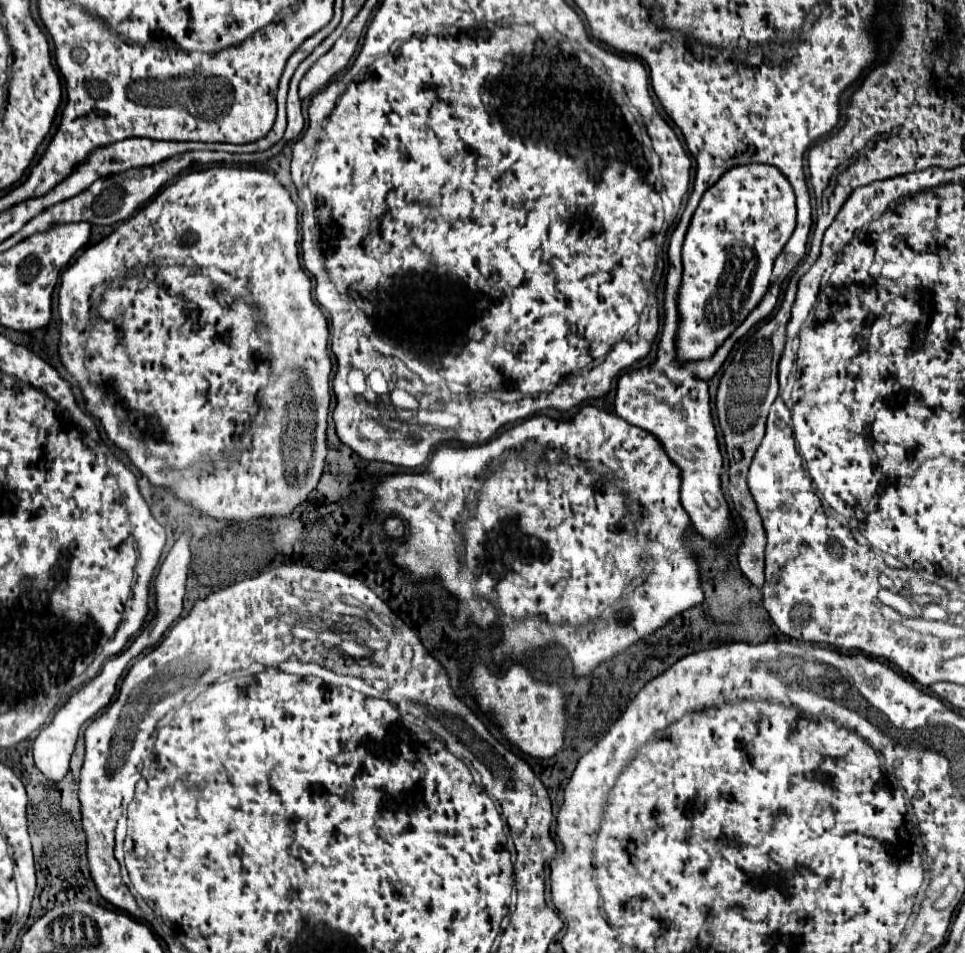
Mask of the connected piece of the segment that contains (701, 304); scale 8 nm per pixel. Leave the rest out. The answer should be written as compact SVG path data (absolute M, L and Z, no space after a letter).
M734 167L704 193L682 247L684 277L678 297L682 315L678 331L680 361L708 359L760 303L770 287L774 259L794 227L794 191L776 167Z

